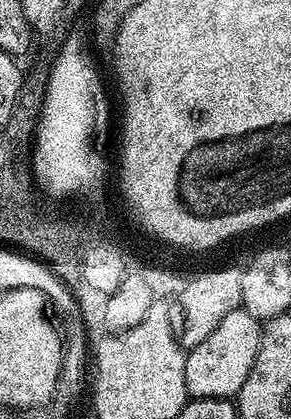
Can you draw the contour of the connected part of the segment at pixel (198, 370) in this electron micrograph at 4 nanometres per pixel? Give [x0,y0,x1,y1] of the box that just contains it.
[184,306,261,400]

